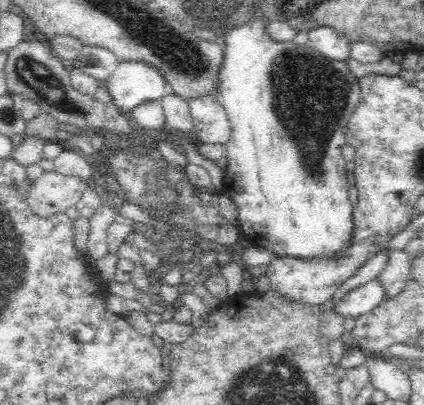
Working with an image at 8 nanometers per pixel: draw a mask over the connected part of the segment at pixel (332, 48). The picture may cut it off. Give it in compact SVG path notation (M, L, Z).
M323 27L308 33L309 46L333 61L345 61L351 57L350 42L332 28Z

